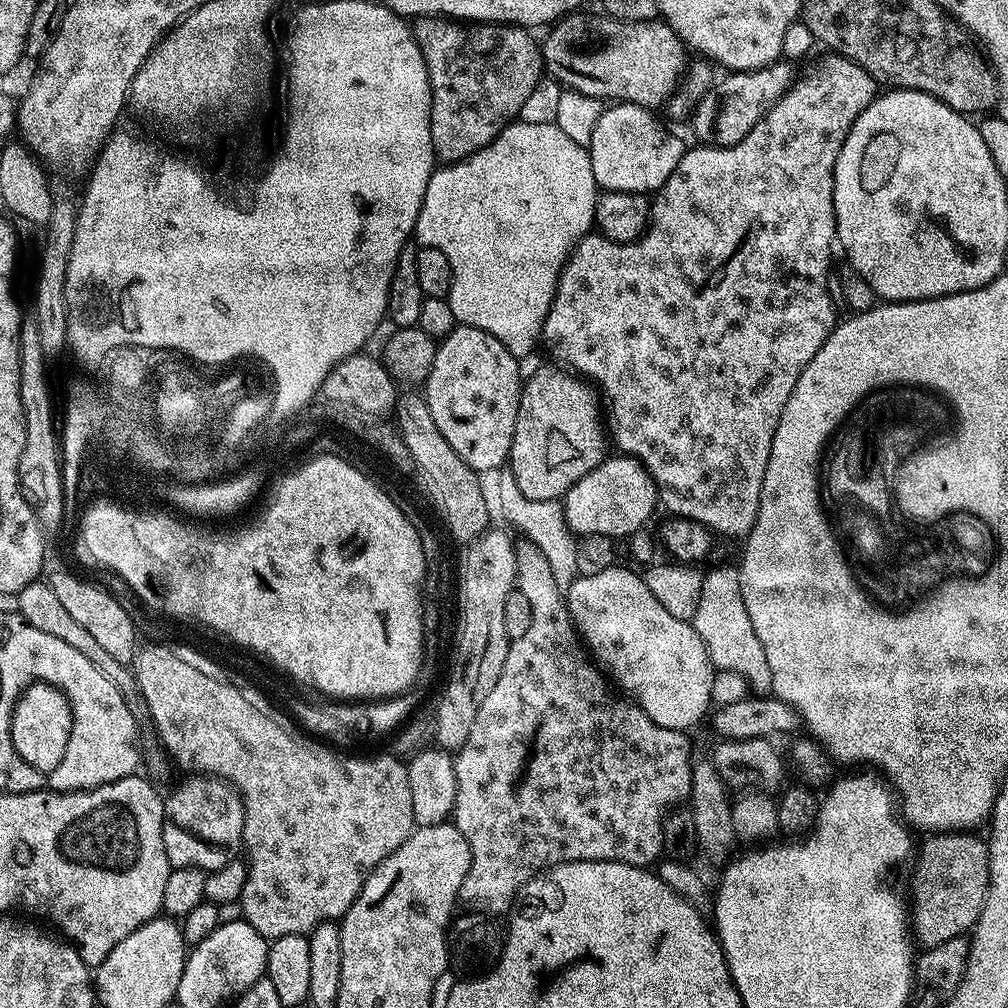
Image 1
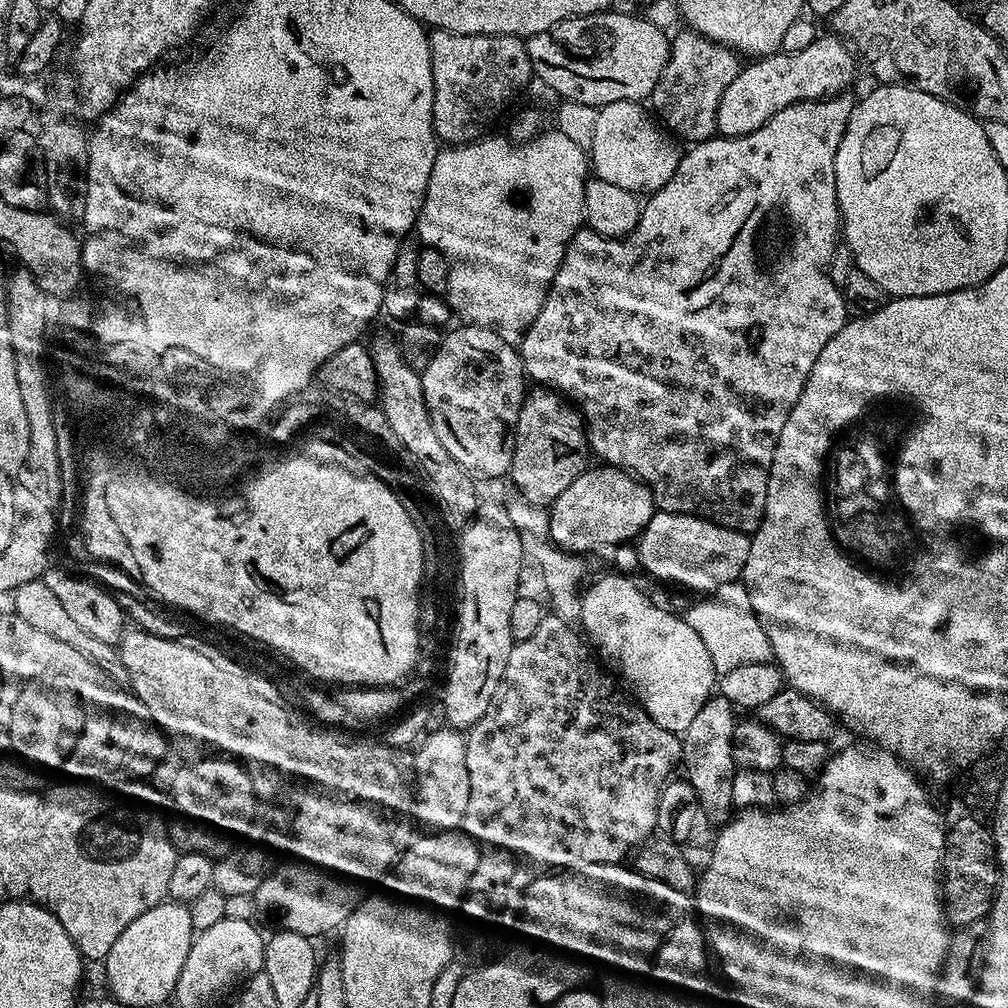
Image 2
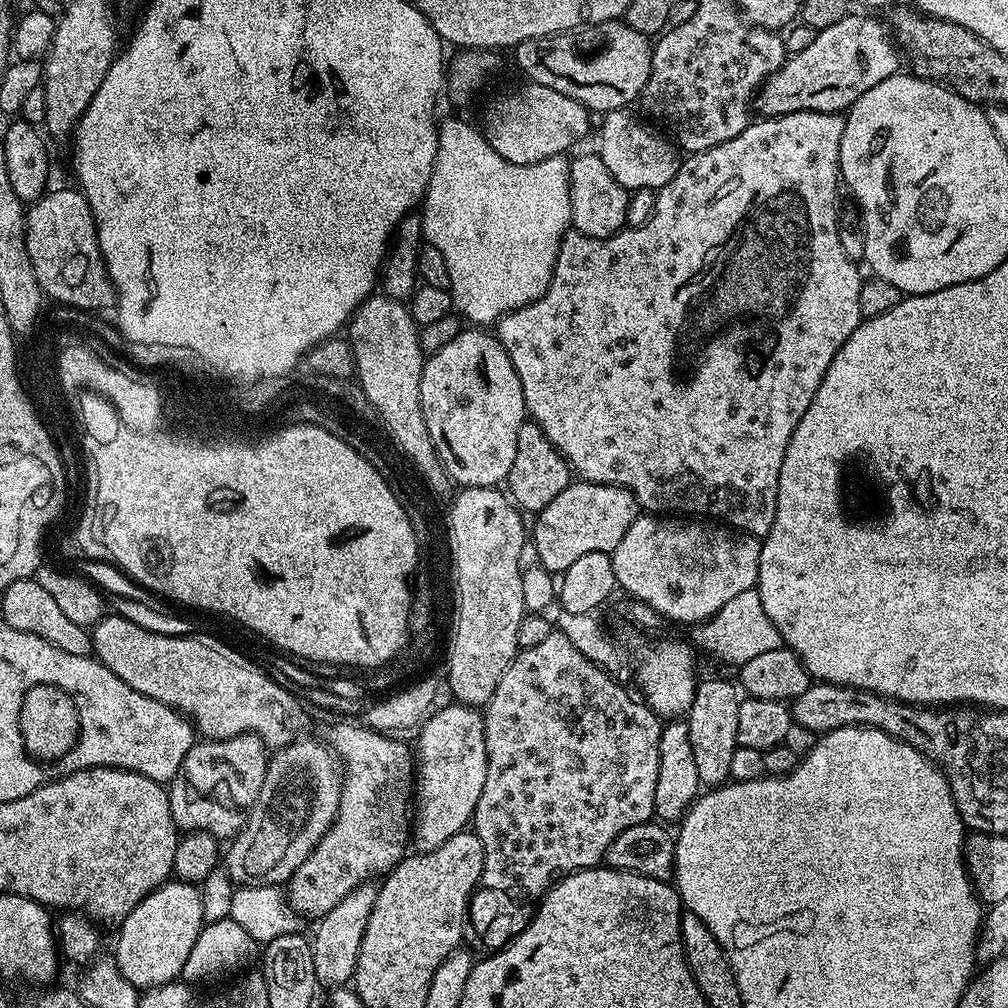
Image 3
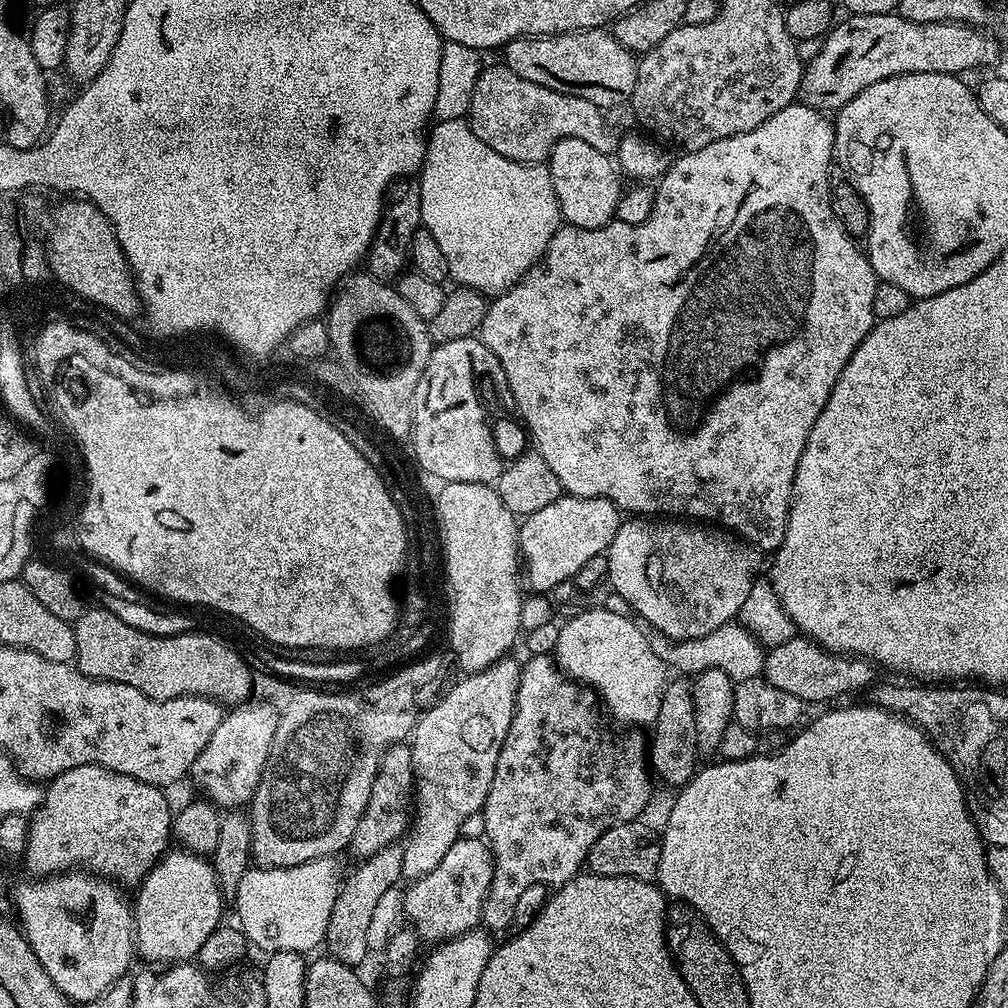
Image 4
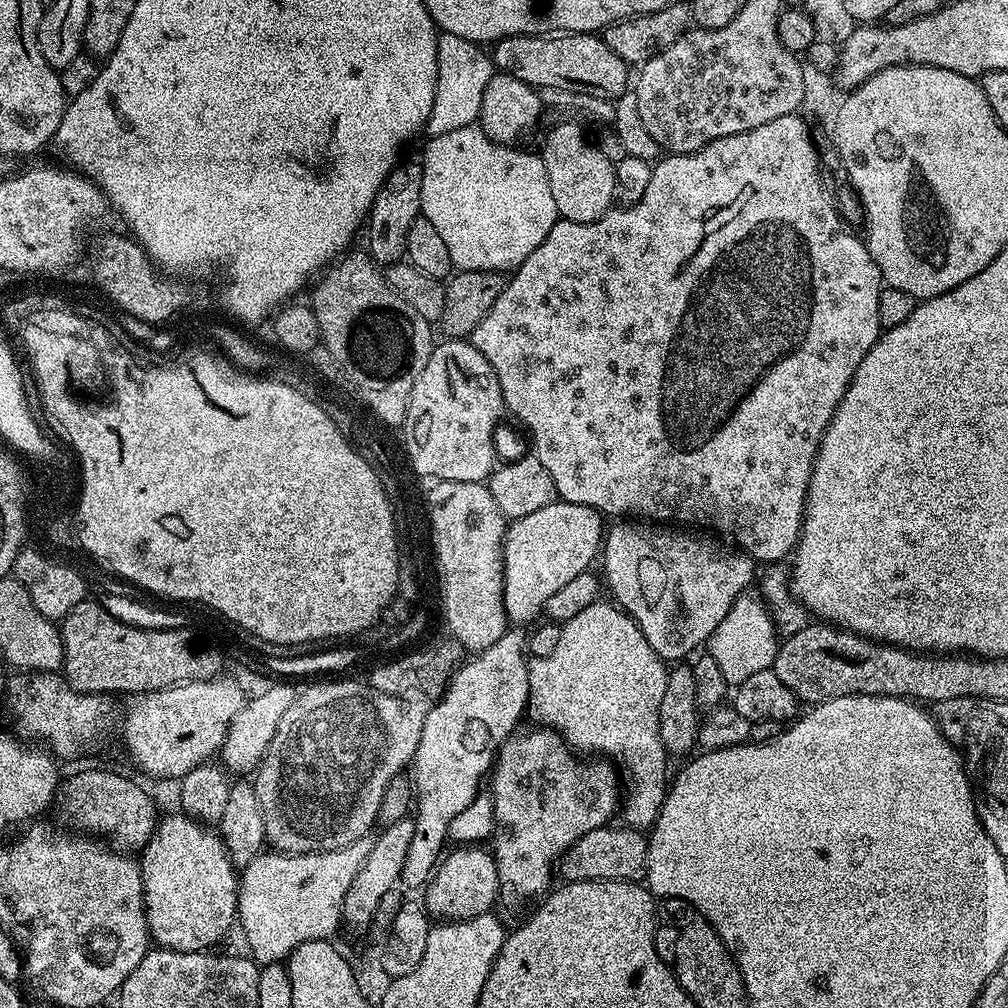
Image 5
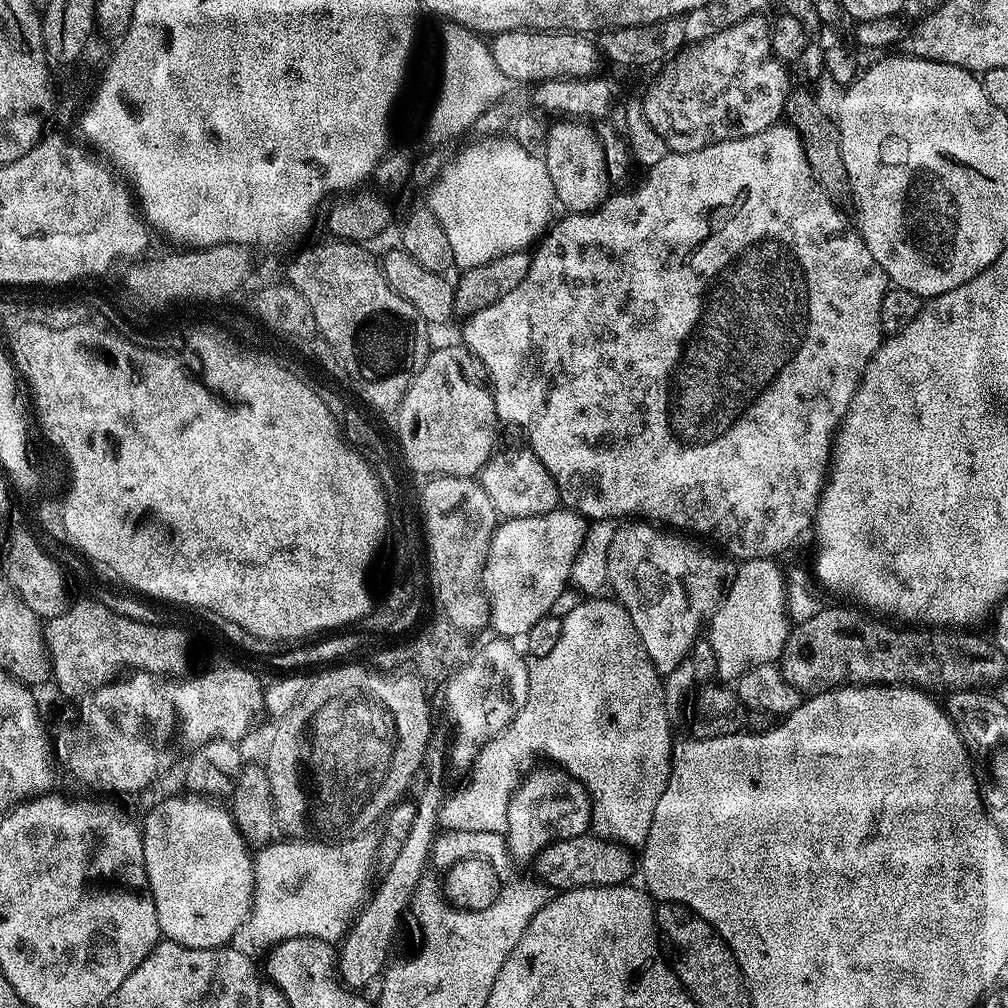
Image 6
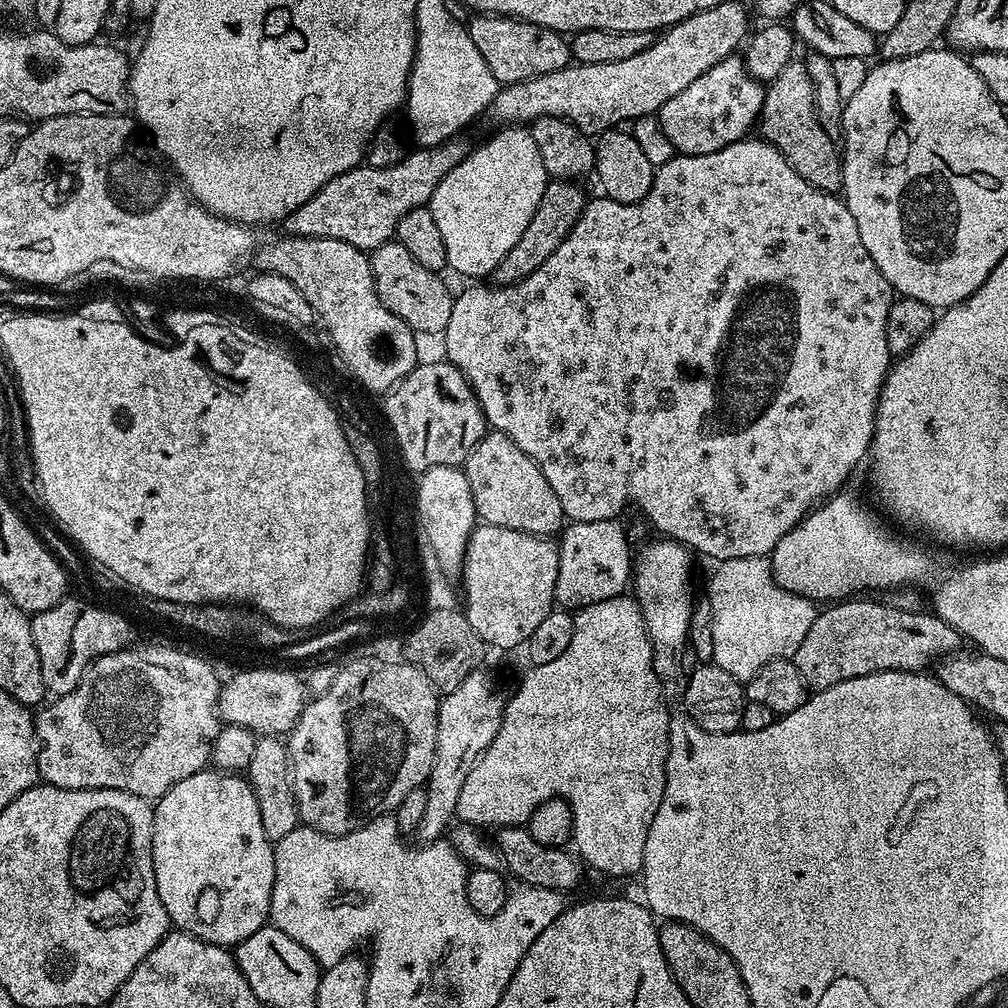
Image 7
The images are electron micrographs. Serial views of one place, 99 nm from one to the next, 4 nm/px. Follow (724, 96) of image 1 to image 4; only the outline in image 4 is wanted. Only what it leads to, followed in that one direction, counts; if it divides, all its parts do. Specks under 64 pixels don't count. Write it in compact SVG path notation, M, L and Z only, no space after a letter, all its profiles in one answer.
M883 12L869 16L849 15L823 37L820 53L807 61L800 83L803 103L821 110L839 110L866 86L891 76L929 72L954 76L984 68L996 60L998 44L979 27L946 22L910 22L898 14Z

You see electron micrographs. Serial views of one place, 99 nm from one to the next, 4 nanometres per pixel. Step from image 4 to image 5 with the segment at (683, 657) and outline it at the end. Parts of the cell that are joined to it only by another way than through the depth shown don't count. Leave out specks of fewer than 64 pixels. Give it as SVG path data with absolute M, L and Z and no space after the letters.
M743 594L730 606L729 613L718 628L706 641L706 652L718 662L722 674L726 674L729 685L740 684L750 674L758 674L758 670L771 668L778 647L778 629L772 621L772 614L767 604L759 595Z

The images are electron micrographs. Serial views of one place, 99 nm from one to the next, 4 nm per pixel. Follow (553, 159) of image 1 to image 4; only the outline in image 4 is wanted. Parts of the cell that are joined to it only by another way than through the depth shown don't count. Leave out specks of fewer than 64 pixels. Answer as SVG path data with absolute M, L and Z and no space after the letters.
M456 118L456 196L448 196L448 192L444 192L444 196L436 196L436 204L440 204L440 200L456 200L456 216L444 216L444 220L440 220L440 216L436 216L436 220L432 220L432 196L420 196L422 198L422 218L421 225L426 230L430 230L430 234L434 234L438 246L446 253L446 262L450 262L449 277L457 285L477 289L485 296L497 296L515 287L517 281L525 275L533 267L539 263L541 257L547 252L550 238L553 237L557 229L561 227L562 217L560 215L560 207L557 202L557 195L554 194L553 182L550 178L549 170L545 165L522 164L514 162L501 154L498 154L494 149L487 146L481 139L476 137L472 132L469 121L462 118Z

